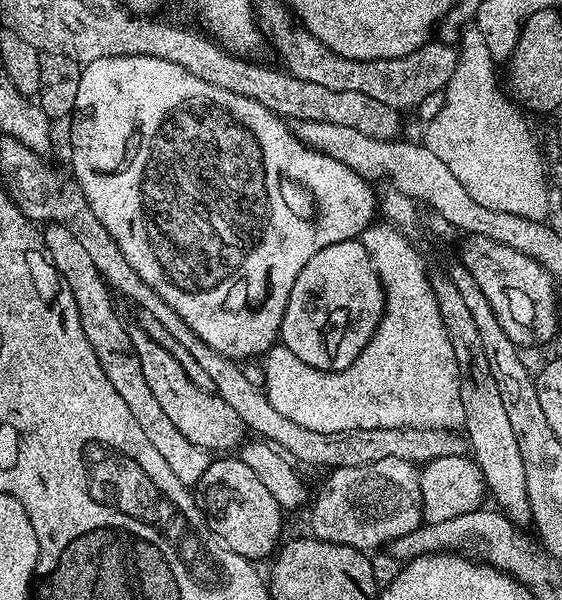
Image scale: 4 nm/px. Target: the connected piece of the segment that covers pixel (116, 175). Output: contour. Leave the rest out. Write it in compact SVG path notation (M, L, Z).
M147 56L96 58L96 62L88 62L80 74L80 90L76 94L73 120L74 129L70 132L70 164L74 167L72 176L78 181L88 206L92 206L92 214L96 214L104 230L116 238L120 254L128 258L128 266L140 274L143 282L152 286L152 290L156 290L156 294L160 294L160 298L164 298L164 302L172 306L172 310L176 310L184 322L188 322L191 330L208 346L212 346L212 350L224 354L229 360L246 362L249 356L257 352L265 354L274 347L282 330L290 291L308 258L324 250L324 246L361 237L362 231L375 223L380 208L379 197L376 192L374 196L370 189L373 187L366 177L344 166L344 162L336 162L336 158L328 158L328 154L320 154L304 146L304 142L294 137L291 125L283 117L268 110L260 102L254 102L252 98L244 98L244 94L220 90L220 86L212 86L196 78L196 74L188 74L184 66L176 66L174 62Z

